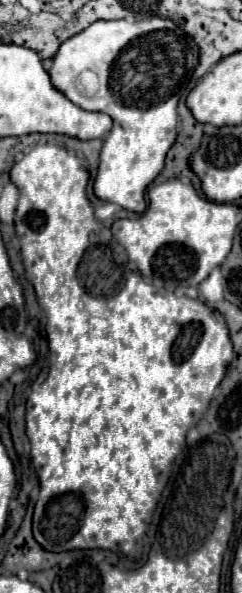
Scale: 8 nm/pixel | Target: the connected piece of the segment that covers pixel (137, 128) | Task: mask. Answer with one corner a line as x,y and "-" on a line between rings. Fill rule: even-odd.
151,17
143,21
129,23
121,21
95,21
81,33
69,37
61,43
59,51
53,57
49,69
51,83
61,91
71,103
77,103
85,111
101,111
113,119
113,129
103,141
99,155
99,169
93,183
93,193
101,201
121,205
127,211
143,213
145,211
145,189
161,173
165,155
177,137
177,101
183,89
183,83
189,83
193,69
199,63
199,49
195,41
185,35
177,23
161,17
-
91,69
99,77
99,89
95,95
83,95
75,87
79,73

